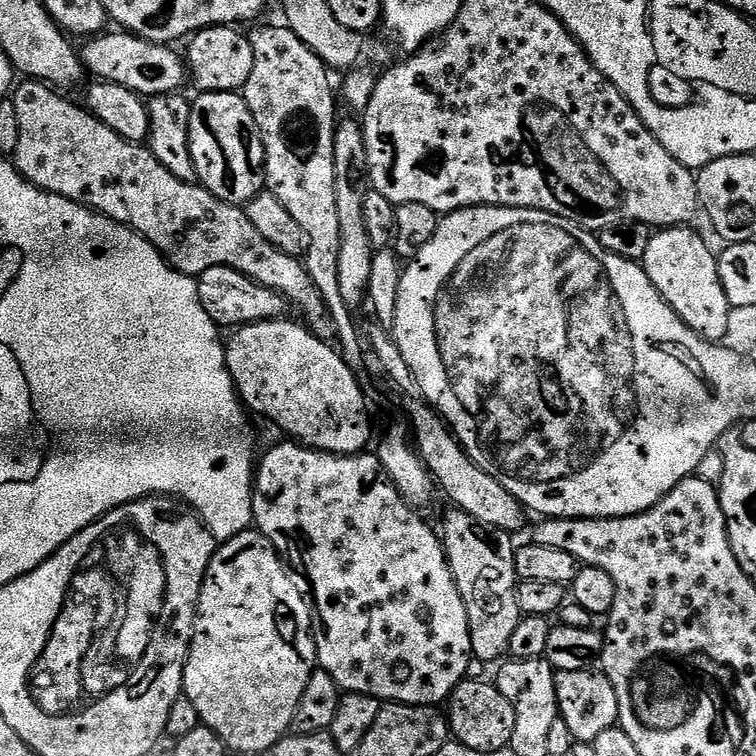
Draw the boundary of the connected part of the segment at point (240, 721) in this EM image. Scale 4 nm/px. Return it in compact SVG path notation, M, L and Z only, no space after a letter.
M249 530L223 541L217 547L208 567L208 572L204 575L200 601L196 607L196 625L192 631L192 645L188 651L188 660L184 663L183 695L188 696L190 702L194 702L194 710L198 710L201 725L214 730L214 734L218 734L218 738L222 738L225 749L231 751L233 748L236 752L260 752L260 754L264 754L267 753L269 748L273 748L279 740L284 739L286 733L291 729L294 710L298 710L302 690L306 690L306 682L310 682L310 674L316 671L318 667L316 637L312 630L314 616L310 611L309 601L306 596L306 601L304 601L303 594L296 589L296 584L288 577L287 570L289 571L276 547L259 530Z

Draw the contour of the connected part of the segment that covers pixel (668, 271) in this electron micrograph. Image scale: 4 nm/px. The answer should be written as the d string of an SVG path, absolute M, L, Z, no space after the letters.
M689 226L653 231L642 267L658 294L662 294L664 301L676 311L682 323L706 340L722 340L726 334L728 299L726 290L722 290L718 257L706 250L699 234Z

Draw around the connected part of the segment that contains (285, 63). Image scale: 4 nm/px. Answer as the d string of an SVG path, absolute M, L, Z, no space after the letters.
M287 26L279 27L280 28L253 27L251 29L251 31L253 30L253 32L250 32L250 39L252 42L252 49L254 50L254 70L250 70L250 78L242 90L242 95L245 102L248 104L250 114L258 126L260 137L264 143L264 179L266 181L267 191L272 192L274 198L278 198L278 202L282 202L282 206L286 206L286 214L290 214L290 218L292 218L298 225L300 237L302 238L301 253L304 259L304 265L311 278L313 278L315 286L318 287L319 293L322 294L323 301L326 302L328 314L334 322L336 330L335 341L340 357L343 358L343 362L346 363L347 369L354 374L363 391L368 394L371 393L372 388L372 380L366 364L366 358L368 359L368 356L366 352L365 354L362 352L362 346L364 347L364 344L361 335L359 338L356 326L352 320L350 314L350 312L352 312L351 307L342 298L341 290L338 287L338 254L341 252L341 240L340 227L338 226L338 202L334 198L334 190L336 189L336 179L334 178L334 138L336 137L336 126L338 123L338 115L336 116L336 104L338 108L338 100L334 95L334 84L332 88L331 82L328 81L328 75L330 75L328 65L321 62L318 58L318 54L314 54L314 50L307 48L306 45L304 45L303 42L301 42L301 40L289 30L289 28L287 28Z

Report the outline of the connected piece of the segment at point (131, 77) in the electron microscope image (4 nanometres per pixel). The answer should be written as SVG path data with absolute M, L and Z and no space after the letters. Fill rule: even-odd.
M108 30L97 34L87 41L82 48L82 59L85 69L93 77L109 84L126 86L140 93L145 98L165 96L168 92L179 93L186 84L186 64L175 51L175 47L166 44L152 44L141 36L123 30ZM116 31L116 32L112 32Z

